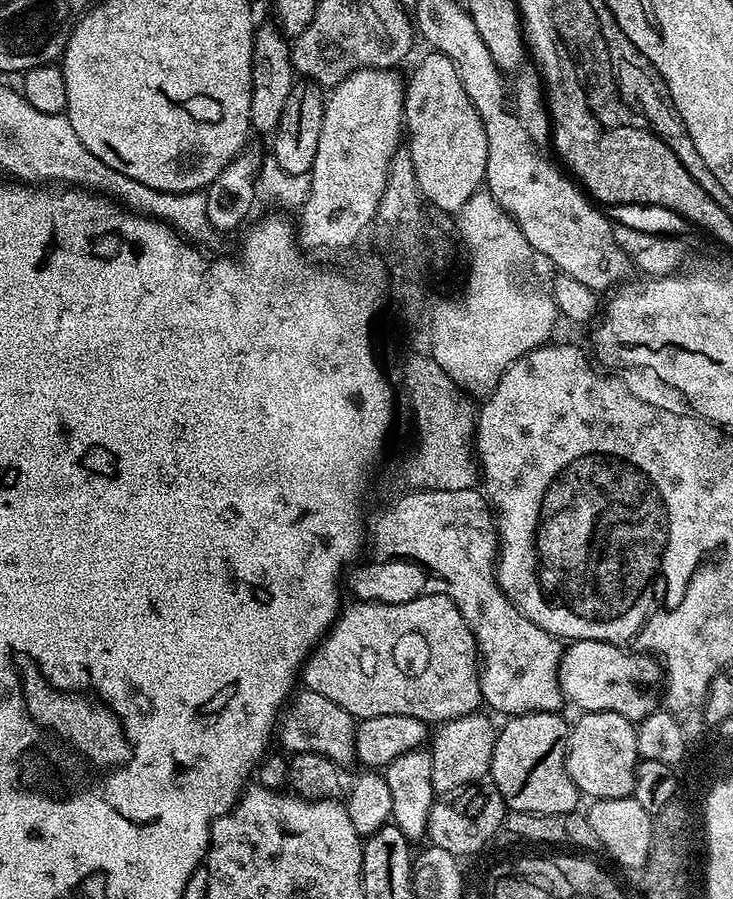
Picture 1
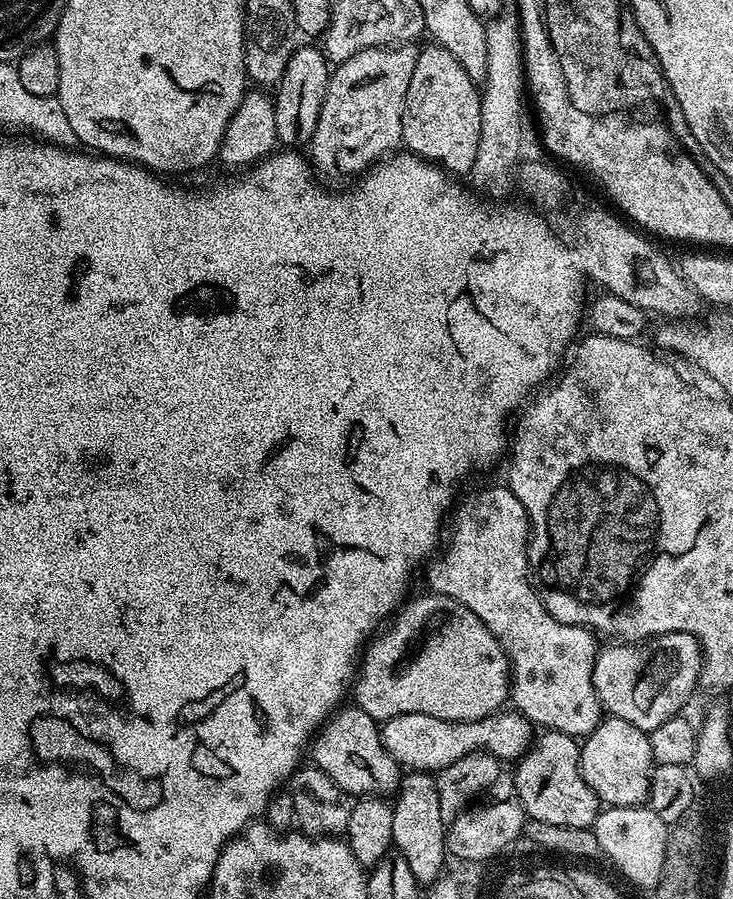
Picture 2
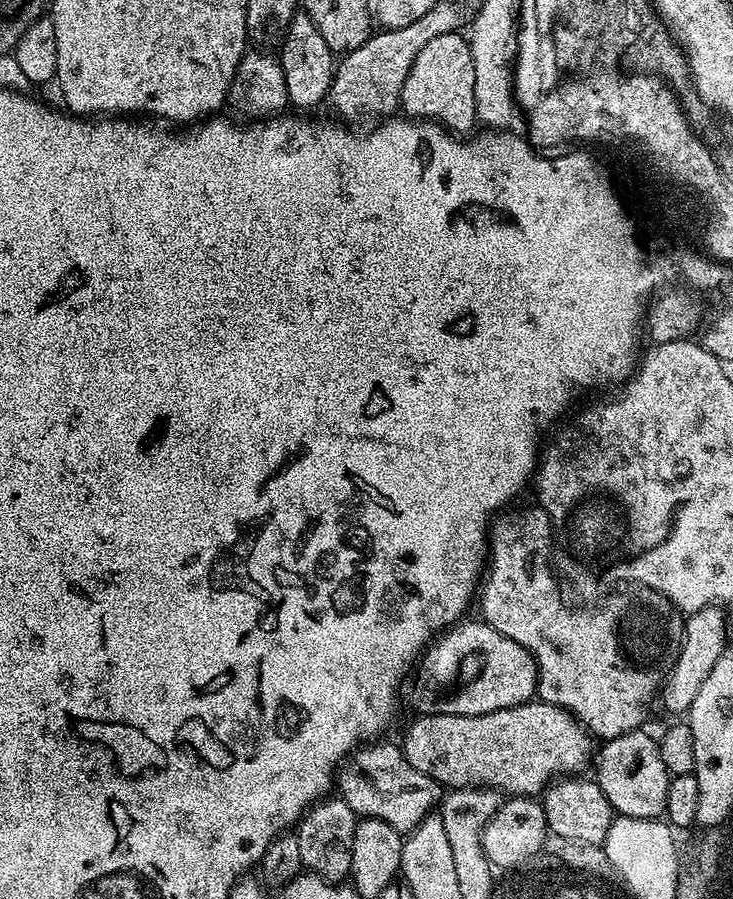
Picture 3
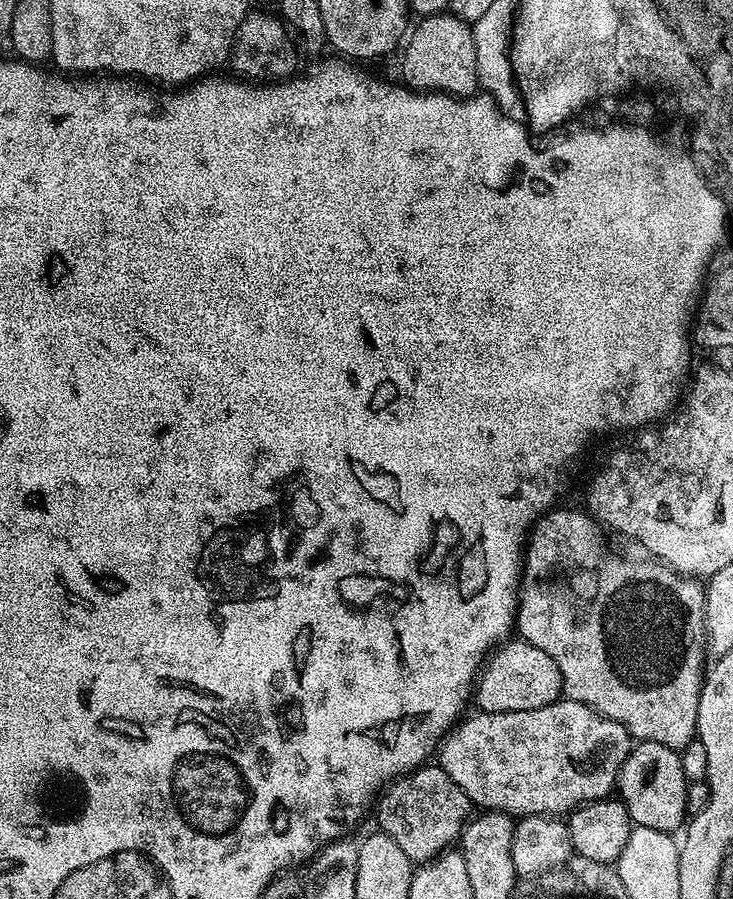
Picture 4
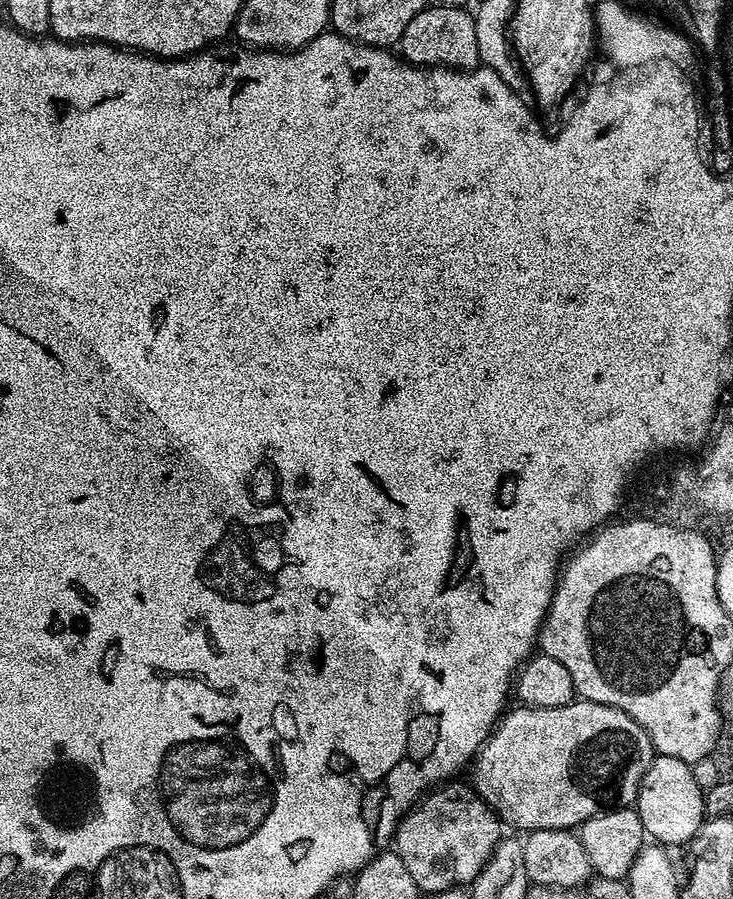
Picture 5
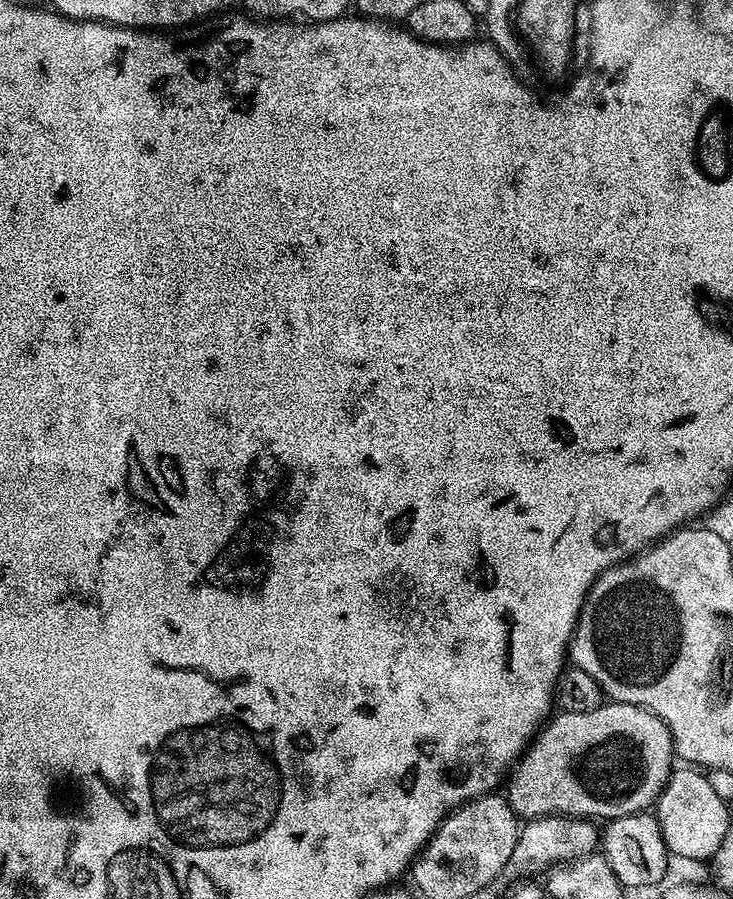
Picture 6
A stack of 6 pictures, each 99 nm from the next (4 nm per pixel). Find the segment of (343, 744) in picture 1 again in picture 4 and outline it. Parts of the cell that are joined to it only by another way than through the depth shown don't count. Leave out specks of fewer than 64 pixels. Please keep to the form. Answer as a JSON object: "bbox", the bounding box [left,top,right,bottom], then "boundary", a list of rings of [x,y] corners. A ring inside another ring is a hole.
{"bbox":[374,766,474,862],"boundary":[[[438,766],[428,767],[415,768],[413,772],[393,780],[381,791],[374,804],[376,820],[380,823],[377,824],[379,831],[384,832],[390,838],[394,838],[394,842],[398,842],[402,854],[406,854],[406,858],[413,862],[433,859],[441,850],[455,845],[459,841],[460,834],[463,832],[465,824],[468,823],[470,813],[474,808],[472,801],[462,790],[462,786],[455,784]]]}

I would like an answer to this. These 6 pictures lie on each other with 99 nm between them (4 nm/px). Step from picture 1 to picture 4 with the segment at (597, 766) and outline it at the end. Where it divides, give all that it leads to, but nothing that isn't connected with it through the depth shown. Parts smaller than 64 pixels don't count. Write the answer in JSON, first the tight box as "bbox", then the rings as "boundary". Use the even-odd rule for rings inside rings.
{"bbox":[616,740,689,834],"boundary":[[[642,740],[633,743],[631,752],[625,756],[620,777],[616,779],[616,788],[635,827],[672,834],[676,827],[679,829],[685,823],[689,783],[682,774],[682,762],[677,749],[662,742]]]}

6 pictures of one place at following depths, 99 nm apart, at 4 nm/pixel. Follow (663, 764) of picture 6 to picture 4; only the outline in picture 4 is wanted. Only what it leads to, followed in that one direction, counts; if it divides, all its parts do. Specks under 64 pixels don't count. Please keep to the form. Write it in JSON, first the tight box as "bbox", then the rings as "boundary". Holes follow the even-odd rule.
{"bbox":[438,698,634,818],"boundary":[[[561,698],[550,706],[538,706],[538,710],[477,711],[475,715],[465,715],[455,727],[445,732],[438,745],[438,767],[455,784],[462,786],[473,805],[484,810],[505,812],[513,818],[559,817],[589,800],[609,799],[616,788],[616,779],[620,777],[622,762],[634,743],[617,720],[598,714],[581,700]]]}

